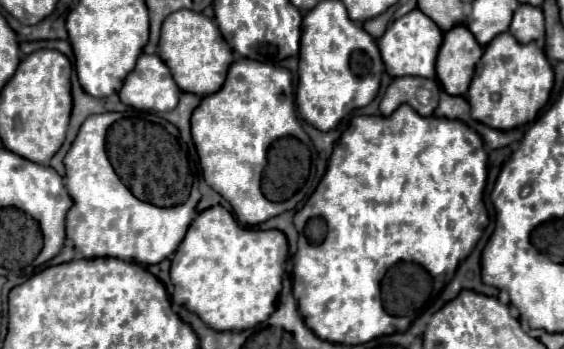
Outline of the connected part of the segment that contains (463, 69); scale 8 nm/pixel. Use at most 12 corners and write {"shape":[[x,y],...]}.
{"shape":[[467,27],[445,33],[437,79],[465,95],[483,47]]}

